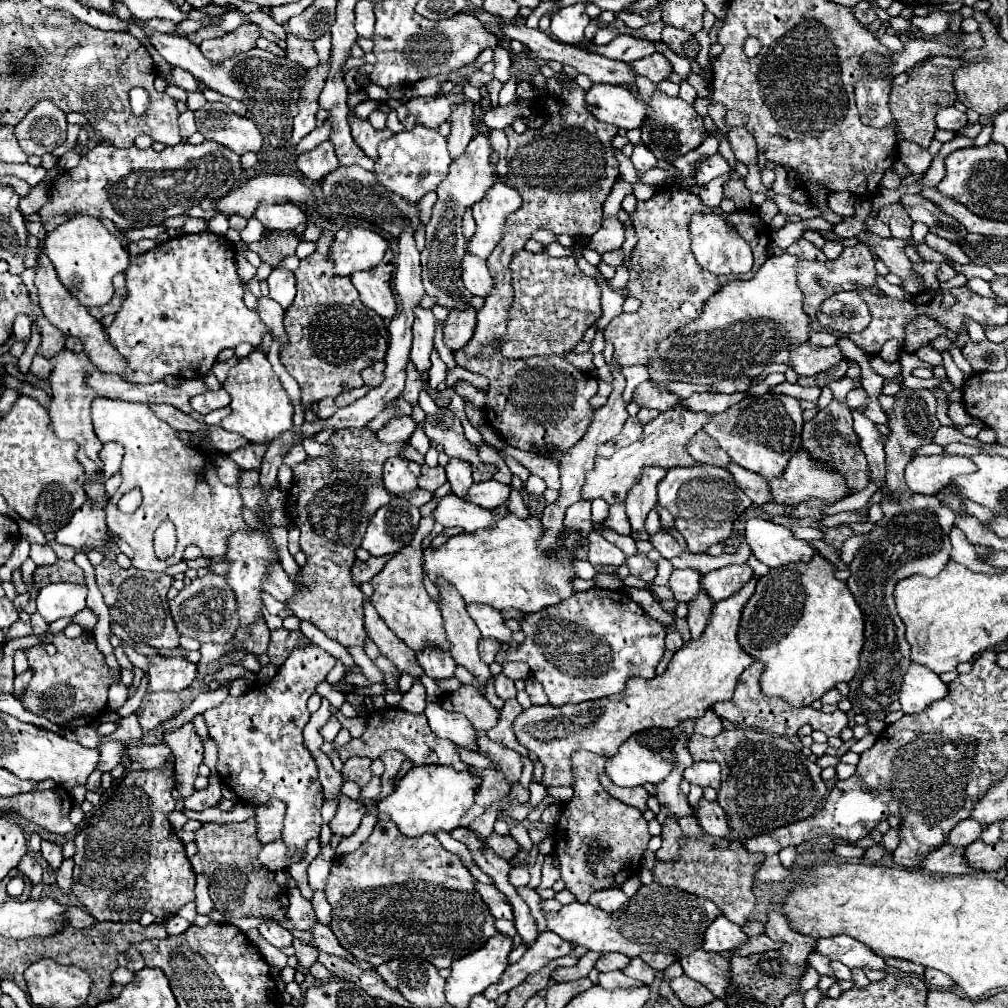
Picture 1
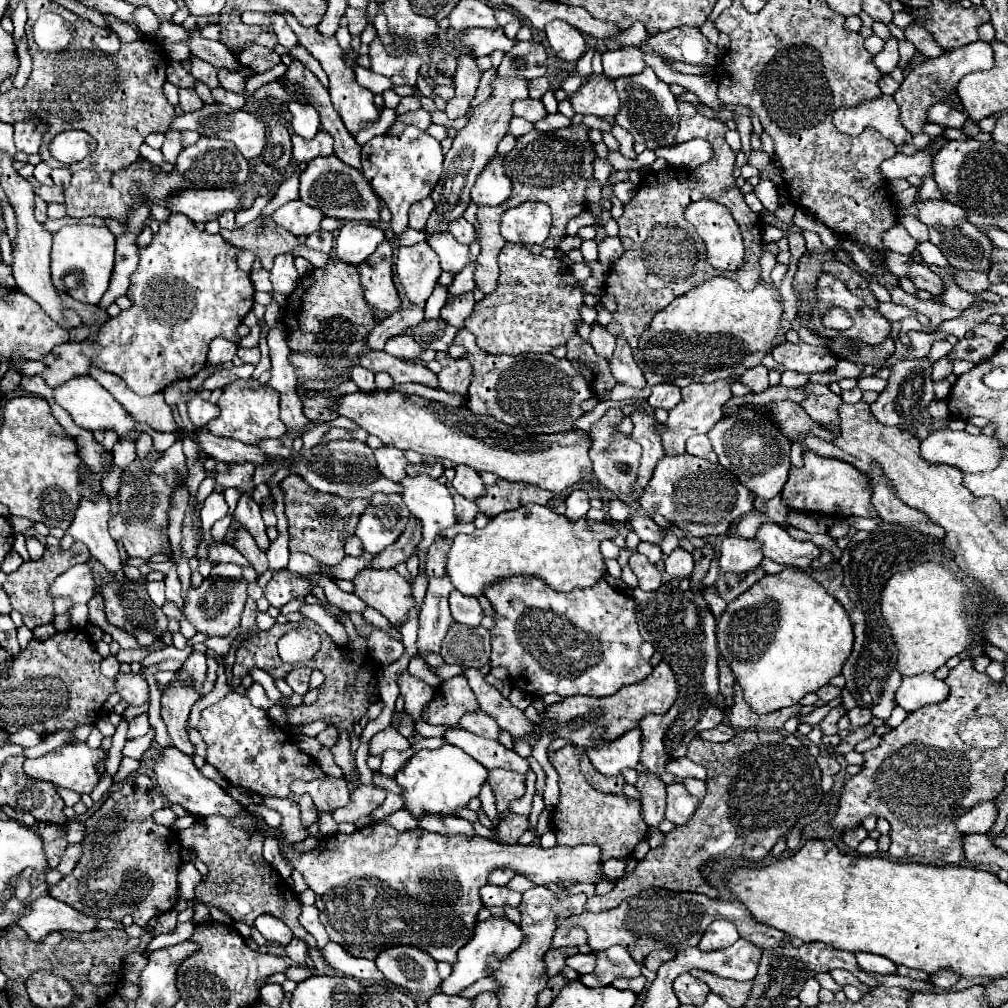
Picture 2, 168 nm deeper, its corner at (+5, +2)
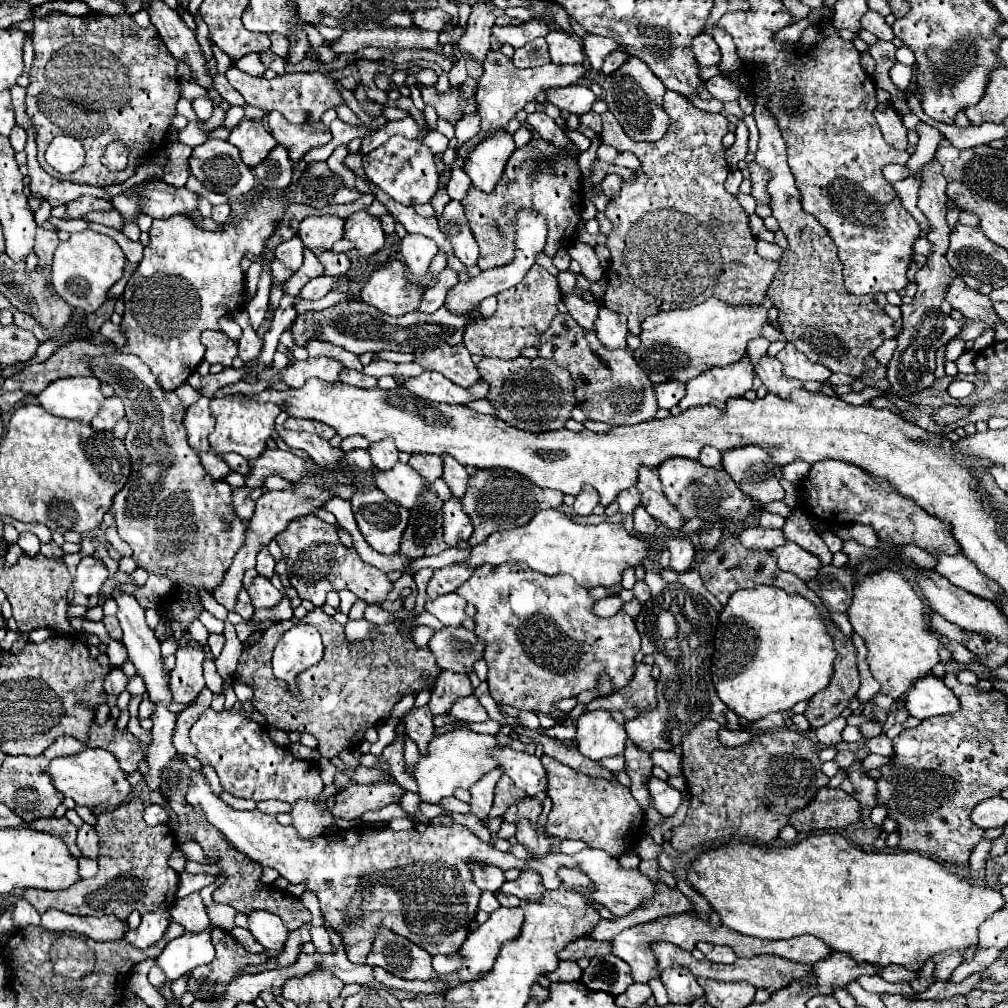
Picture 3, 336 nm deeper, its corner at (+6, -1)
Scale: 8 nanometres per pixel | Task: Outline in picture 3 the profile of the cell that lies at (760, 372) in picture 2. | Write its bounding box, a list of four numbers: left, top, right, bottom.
[746,337,770,363]

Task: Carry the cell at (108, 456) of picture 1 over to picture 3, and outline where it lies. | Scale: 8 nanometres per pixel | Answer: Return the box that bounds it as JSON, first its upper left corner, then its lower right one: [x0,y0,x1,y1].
[90,397,124,431]

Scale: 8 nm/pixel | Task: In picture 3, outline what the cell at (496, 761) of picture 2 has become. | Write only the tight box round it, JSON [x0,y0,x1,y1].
[494,747,548,797]

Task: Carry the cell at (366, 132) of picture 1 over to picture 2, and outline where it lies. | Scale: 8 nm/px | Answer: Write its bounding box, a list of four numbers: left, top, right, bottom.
[285,14,379,136]

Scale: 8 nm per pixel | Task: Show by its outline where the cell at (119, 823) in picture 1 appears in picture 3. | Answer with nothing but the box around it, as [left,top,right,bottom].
[22,799,178,919]

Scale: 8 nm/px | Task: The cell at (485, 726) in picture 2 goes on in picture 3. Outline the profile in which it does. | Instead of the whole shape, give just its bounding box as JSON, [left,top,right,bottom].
[450,695,488,721]

